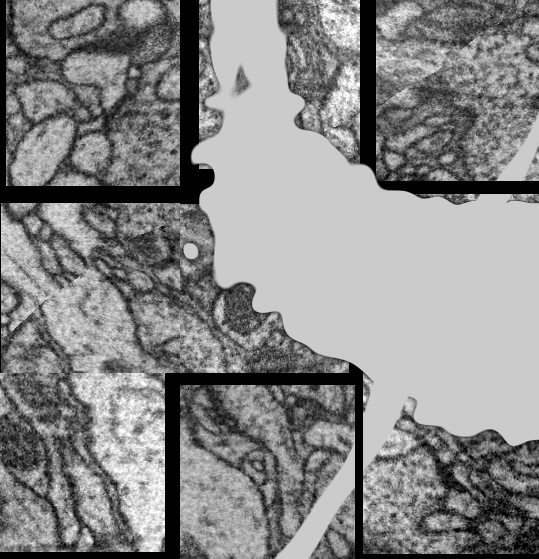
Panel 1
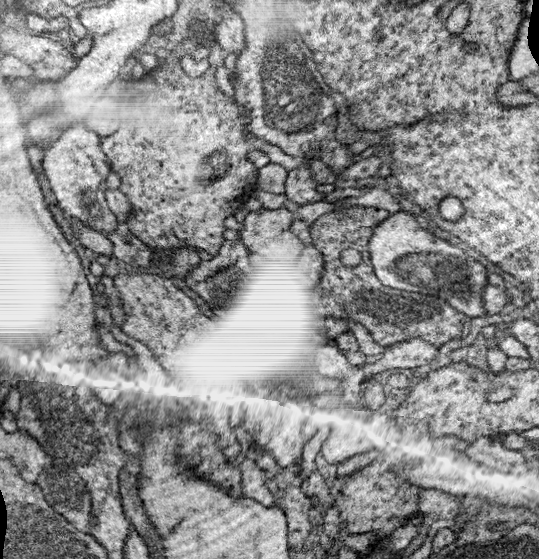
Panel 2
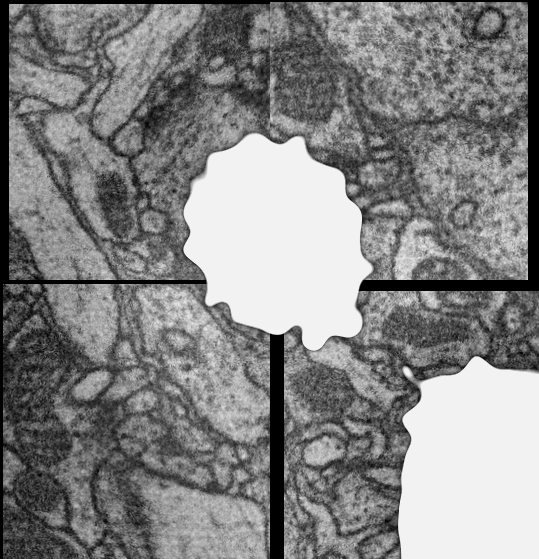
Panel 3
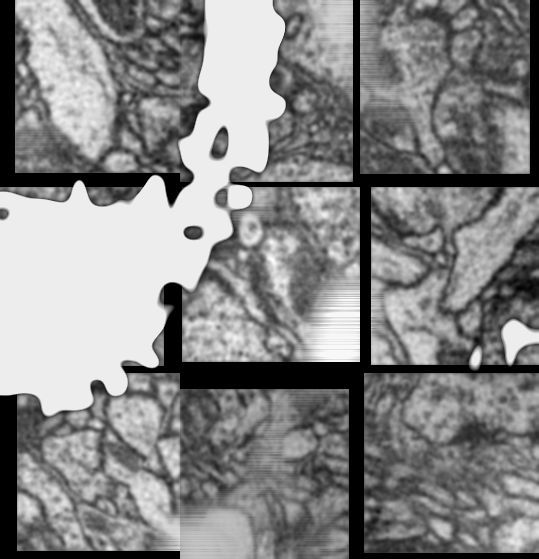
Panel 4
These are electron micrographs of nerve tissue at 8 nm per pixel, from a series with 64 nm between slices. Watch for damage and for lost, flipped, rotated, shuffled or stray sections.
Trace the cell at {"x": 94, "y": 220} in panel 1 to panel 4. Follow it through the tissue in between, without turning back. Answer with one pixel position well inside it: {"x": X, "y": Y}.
{"x": 178, "y": 40}

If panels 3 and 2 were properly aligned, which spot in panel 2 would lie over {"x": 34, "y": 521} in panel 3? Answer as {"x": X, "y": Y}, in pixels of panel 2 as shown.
{"x": 63, "y": 521}

